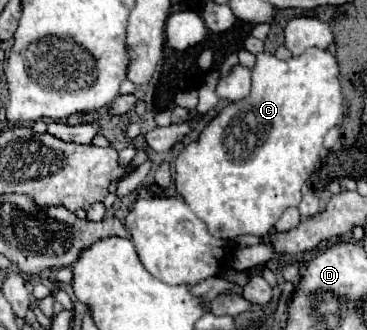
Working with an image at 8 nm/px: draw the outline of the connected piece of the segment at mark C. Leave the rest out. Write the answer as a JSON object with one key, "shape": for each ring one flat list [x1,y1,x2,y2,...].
{"shape":[[306,49,300,57,292,57,288,61,280,61,276,59,272,53,258,53,256,55,256,65,252,69,252,93,244,99,244,101,234,101,228,107,224,107,210,123,208,127,200,133,200,137,196,141,192,141,190,145,186,145,182,149,182,153,178,155,174,167,176,167,176,189,178,193,184,197,184,201,190,205,190,209,208,225,208,231,214,237,224,237,224,239,234,239,240,235,266,235,274,223,278,221,278,217,288,209,288,207,296,207,302,199,302,185,306,183,306,179,312,175,316,161,320,159,320,151,322,151,322,141,324,135,328,133,330,127,338,125,342,121,344,115,344,97,340,93,340,79,338,79,338,63,336,57,330,55,330,51,322,51,322,49]]}

